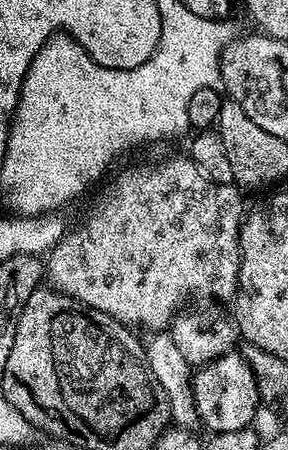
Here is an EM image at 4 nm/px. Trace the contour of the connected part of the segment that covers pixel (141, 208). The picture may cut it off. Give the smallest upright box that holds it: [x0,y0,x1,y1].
[45,157,245,333]

